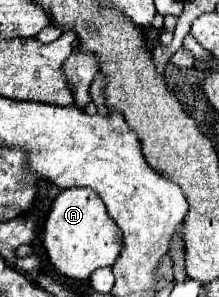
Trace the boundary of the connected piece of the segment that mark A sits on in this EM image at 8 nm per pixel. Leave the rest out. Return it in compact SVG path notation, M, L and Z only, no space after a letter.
M63 189L51 205L41 231L41 245L51 265L71 277L85 281L99 267L111 267L121 253L123 237L111 217L107 217L105 203L91 193L91 189Z

